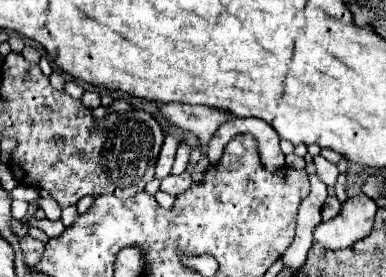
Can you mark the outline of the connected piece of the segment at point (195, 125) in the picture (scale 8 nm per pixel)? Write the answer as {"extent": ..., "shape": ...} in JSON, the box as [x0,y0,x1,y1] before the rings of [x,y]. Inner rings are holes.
{"extent":[161,104,233,146],"shape":[[[169,104],[161,106],[161,114],[175,126],[193,132],[201,146],[207,146],[207,140],[211,140],[213,132],[233,118],[233,114],[207,108],[207,106],[187,106],[187,104]]]}

